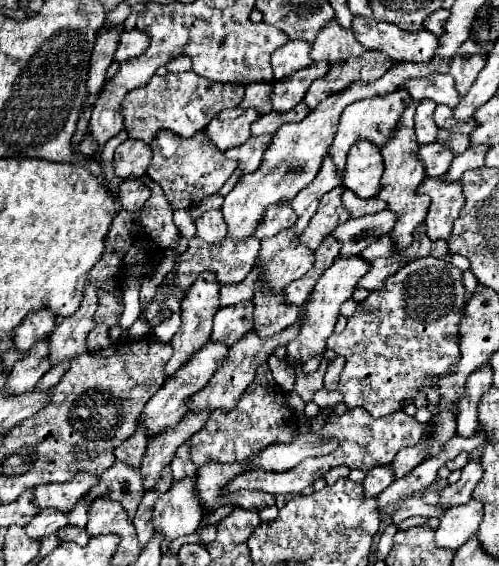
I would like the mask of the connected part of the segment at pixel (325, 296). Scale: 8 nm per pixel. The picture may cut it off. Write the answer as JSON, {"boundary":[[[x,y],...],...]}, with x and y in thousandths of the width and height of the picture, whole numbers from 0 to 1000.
{"boundary":[[[677,452],[665,463],[665,470],[649,477],[649,484],[641,488],[641,495],[633,498],[633,505],[621,519],[621,530],[605,544],[601,587],[573,611],[573,643],[581,654],[593,657],[593,647],[605,650],[621,633],[649,633],[653,601],[669,587],[669,572],[677,565],[677,555],[681,555],[677,551],[681,537],[693,534],[697,527],[705,527],[713,495],[721,495],[721,488],[729,488],[729,481],[737,481],[737,466],[721,452]]]}

